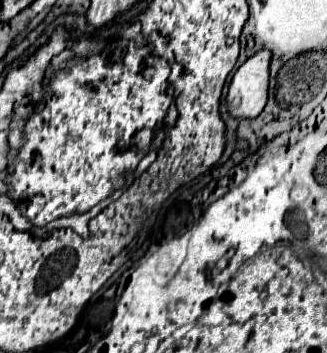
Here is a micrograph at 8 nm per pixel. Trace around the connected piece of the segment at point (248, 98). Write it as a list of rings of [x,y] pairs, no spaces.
[[[261,50],[233,74],[227,90],[227,110],[231,118],[257,118],[267,104],[271,52]]]

